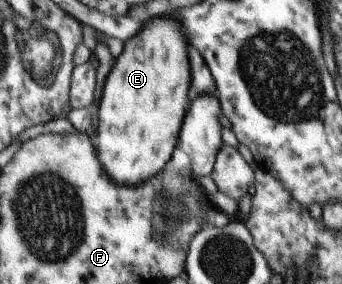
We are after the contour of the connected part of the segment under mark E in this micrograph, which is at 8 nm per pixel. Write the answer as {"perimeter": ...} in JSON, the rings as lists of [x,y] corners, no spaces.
{"perimeter":[[[153,17],[143,23],[141,31],[123,43],[121,55],[115,59],[111,67],[103,91],[99,97],[97,115],[99,125],[97,133],[93,133],[97,143],[99,167],[107,171],[107,175],[115,181],[115,185],[137,187],[139,183],[160,174],[163,166],[170,159],[170,155],[177,141],[179,125],[187,105],[187,85],[189,85],[189,61],[187,61],[187,43],[183,31],[179,31],[179,23],[171,17]]]}

